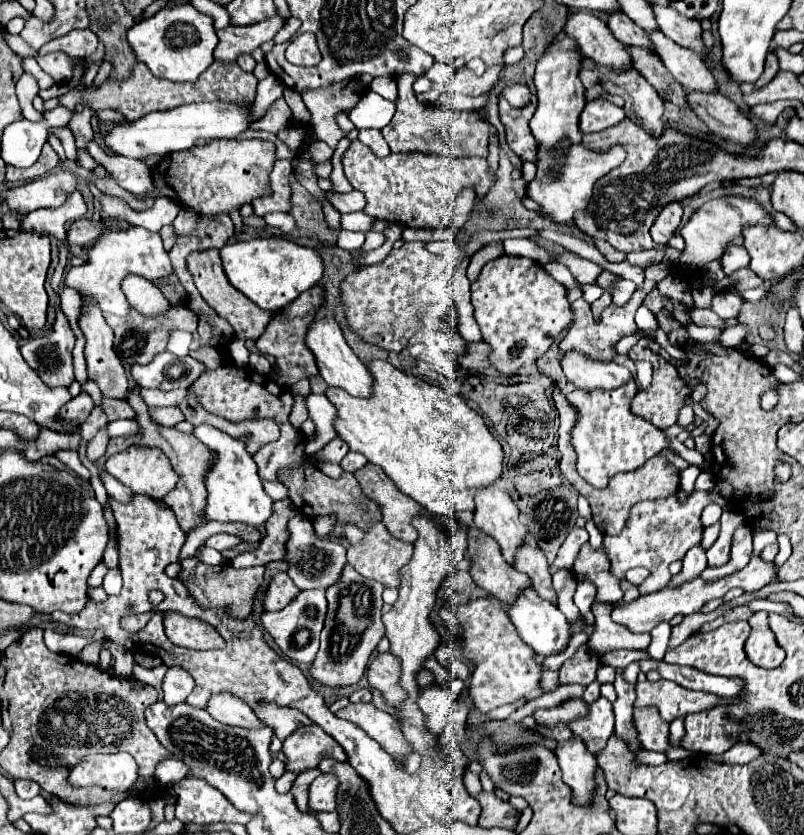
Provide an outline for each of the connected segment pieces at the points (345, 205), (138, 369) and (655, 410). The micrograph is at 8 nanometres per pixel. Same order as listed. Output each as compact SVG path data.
M353 190L349 194L333 194L333 192L325 192L327 200L341 212L341 214L347 214L347 212L361 212L363 206L365 206L365 198L361 192Z
M171 352L157 354L153 362L141 366L131 366L131 376L137 386L141 388L157 388L163 392L175 390L175 388L187 388L191 386L205 368L191 356L179 358Z
M643 338L631 348L629 358L631 358L631 360L649 360L649 362L653 364L653 382L651 382L645 390L637 392L637 396L633 398L631 410L633 410L637 416L641 416L641 418L645 418L647 422L651 422L653 426L657 426L657 428L673 426L673 424L677 422L677 410L679 410L681 406L685 406L685 404L693 406L693 400L691 400L691 390L693 390L693 388L687 386L687 384L679 378L677 366L671 364L671 360L665 360L661 354L657 354L655 348L651 350L649 346L643 346Z

